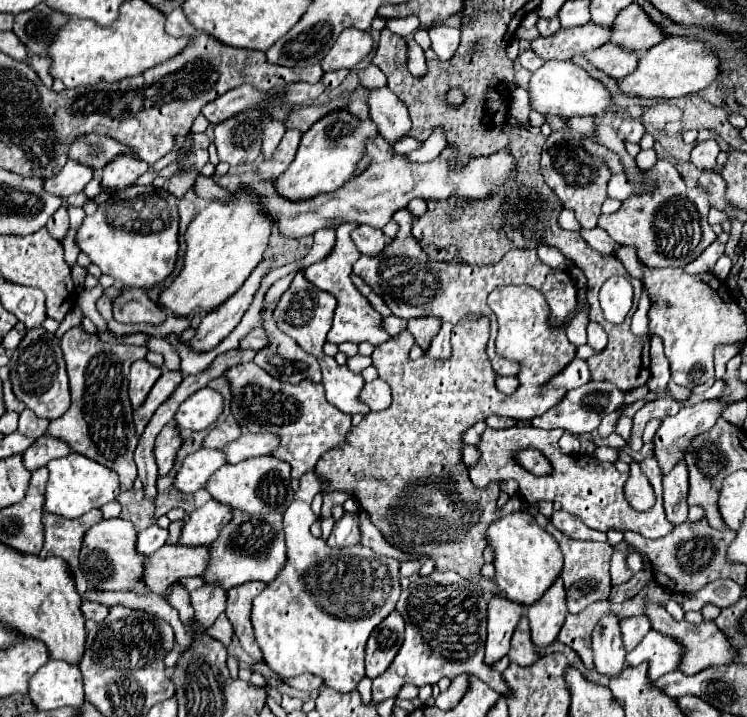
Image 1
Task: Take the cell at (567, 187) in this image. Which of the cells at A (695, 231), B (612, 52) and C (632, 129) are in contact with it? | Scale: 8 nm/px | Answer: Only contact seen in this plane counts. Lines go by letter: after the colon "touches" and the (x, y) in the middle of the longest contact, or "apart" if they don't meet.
A: touches (595, 130)
B: apart
C: apart

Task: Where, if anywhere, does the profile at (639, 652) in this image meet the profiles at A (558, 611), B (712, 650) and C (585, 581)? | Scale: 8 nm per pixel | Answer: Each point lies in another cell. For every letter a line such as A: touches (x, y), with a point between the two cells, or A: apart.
A: apart
B: touches (673, 639)
C: apart

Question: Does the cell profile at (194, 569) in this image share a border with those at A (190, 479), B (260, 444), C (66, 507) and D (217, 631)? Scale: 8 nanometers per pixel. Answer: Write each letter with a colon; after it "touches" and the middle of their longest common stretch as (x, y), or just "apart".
A: apart
B: apart
C: apart
D: apart

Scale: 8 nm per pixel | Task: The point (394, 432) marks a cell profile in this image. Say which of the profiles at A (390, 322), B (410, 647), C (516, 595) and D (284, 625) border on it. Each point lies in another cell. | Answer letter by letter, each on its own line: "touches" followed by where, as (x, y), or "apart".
A: touches (399, 334)
B: touches (455, 572)
C: touches (490, 525)
D: touches (321, 477)

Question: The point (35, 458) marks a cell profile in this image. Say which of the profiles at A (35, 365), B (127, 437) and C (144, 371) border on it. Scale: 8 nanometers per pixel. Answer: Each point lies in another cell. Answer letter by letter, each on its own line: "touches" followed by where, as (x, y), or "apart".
A: apart
B: touches (59, 438)
C: apart

